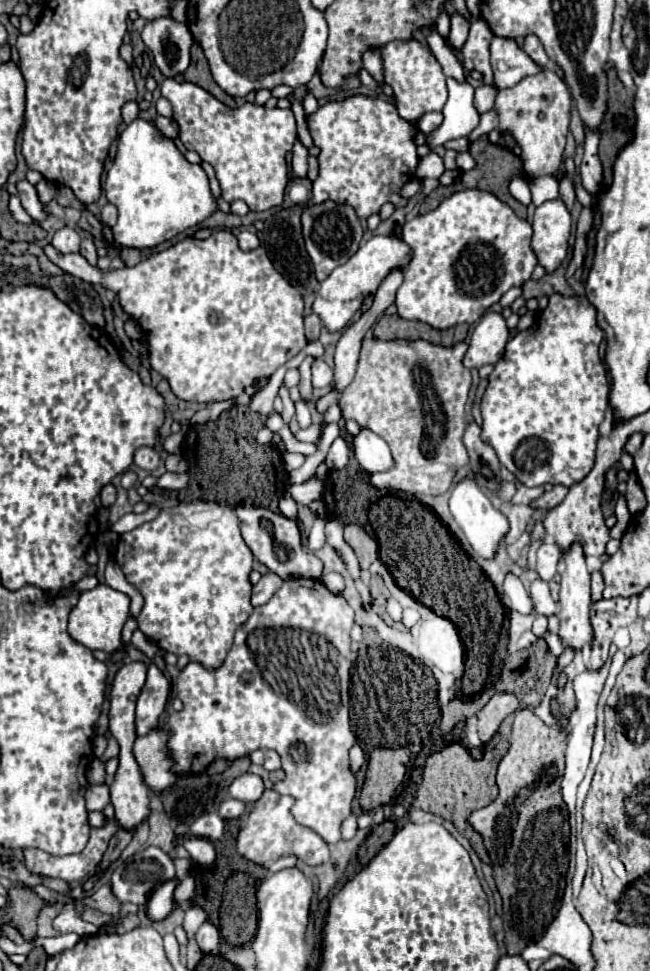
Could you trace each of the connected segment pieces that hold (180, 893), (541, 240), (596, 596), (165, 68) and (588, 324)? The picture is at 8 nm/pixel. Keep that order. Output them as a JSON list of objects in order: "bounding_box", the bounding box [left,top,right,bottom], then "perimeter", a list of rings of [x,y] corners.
[{"bounding_box":[174,875,194,905],"perimeter":[[[188,875],[184,881],[178,883],[176,891],[174,891],[174,899],[178,905],[186,905],[194,895],[194,877]]]},{"bounding_box":[530,199,572,273],"perimeter":[[[554,199],[536,207],[532,229],[534,233],[530,247],[536,253],[538,263],[546,269],[546,273],[556,271],[568,255],[568,239],[572,229],[572,217],[566,205],[562,205],[560,199]]]},{"bounding_box":[592,571,604,601],"perimeter":[[[600,571],[592,573],[592,601],[600,601],[602,599],[602,591],[604,591],[604,581]]]},{"bounding_box":[142,17,194,77],"perimeter":[[[172,17],[154,19],[142,29],[142,41],[154,53],[154,61],[164,77],[182,75],[190,65],[190,47],[194,41],[186,23]]]},{"bounding_box":[480,295,606,487],"perimeter":[[[552,295],[548,307],[536,317],[534,325],[516,333],[508,343],[502,359],[488,377],[486,393],[480,401],[482,439],[494,447],[500,463],[526,487],[580,483],[594,467],[594,451],[598,441],[598,425],[606,415],[606,369],[598,357],[598,347],[604,339],[598,329],[594,307],[586,297]]]}]

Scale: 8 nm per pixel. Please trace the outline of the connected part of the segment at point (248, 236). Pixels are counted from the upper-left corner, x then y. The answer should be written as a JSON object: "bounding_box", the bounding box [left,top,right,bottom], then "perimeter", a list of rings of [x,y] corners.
{"bounding_box":[238,229,260,251],"perimeter":[[[242,229],[242,231],[238,233],[238,245],[240,245],[242,251],[250,251],[250,249],[256,249],[256,247],[260,245],[260,241],[258,241],[256,233]]]}

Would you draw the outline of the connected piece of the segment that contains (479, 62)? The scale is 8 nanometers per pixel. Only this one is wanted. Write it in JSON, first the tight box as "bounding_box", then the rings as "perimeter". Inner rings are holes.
{"bounding_box":[462,19,494,85],"perimeter":[[[478,19],[470,25],[470,35],[468,41],[462,49],[462,65],[466,69],[476,69],[484,75],[482,83],[494,85],[492,77],[492,67],[490,67],[490,41],[492,41],[492,31],[490,27]]]}

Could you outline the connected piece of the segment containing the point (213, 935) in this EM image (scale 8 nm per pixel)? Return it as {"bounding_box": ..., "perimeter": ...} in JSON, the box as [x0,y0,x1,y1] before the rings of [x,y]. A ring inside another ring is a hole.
{"bounding_box":[196,923,220,953],"perimeter":[[[204,923],[198,933],[196,933],[196,943],[200,945],[202,953],[214,953],[218,949],[218,943],[220,943],[220,933],[218,929],[212,925],[212,923]]]}

